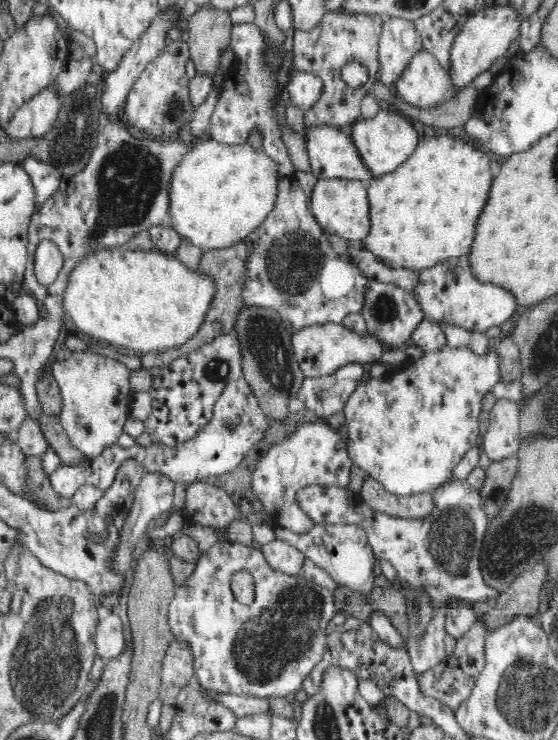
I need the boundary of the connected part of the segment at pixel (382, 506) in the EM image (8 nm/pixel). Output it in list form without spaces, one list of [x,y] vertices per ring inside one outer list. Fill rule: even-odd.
[[[368,476],[357,495],[370,509],[397,518],[425,518],[433,509],[431,493],[398,497]]]

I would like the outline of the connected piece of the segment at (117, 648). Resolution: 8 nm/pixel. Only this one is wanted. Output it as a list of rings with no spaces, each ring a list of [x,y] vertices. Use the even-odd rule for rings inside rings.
[[[110,612],[108,616],[100,618],[94,635],[96,653],[105,662],[125,652],[126,634],[124,634],[124,626],[118,615]]]

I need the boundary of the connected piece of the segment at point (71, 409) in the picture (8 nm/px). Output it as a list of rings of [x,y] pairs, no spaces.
[[[90,350],[72,351],[68,359],[49,357],[38,368],[37,373],[42,369],[47,372],[46,376],[51,372],[59,386],[62,408],[58,416],[72,446],[83,452],[88,459],[99,457],[104,449],[112,446],[119,439],[123,433],[124,422],[129,417],[129,406],[133,399],[129,387],[130,369],[115,359],[92,353]]]

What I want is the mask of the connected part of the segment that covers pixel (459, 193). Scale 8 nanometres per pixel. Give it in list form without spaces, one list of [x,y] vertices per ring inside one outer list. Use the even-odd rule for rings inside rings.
[[[454,135],[422,140],[397,170],[367,184],[371,229],[362,243],[392,268],[421,271],[445,259],[468,255],[492,184],[486,152]]]

